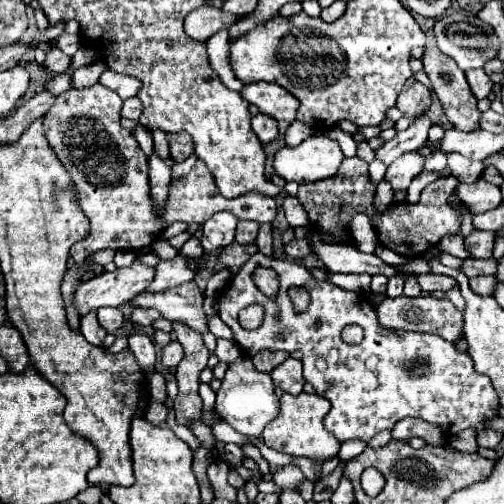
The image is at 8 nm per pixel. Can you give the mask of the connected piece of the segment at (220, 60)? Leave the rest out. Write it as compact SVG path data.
M219 29L215 35L207 39L207 49L209 49L209 59L211 65L219 71L219 77L225 81L225 85L233 91L241 91L243 83L233 75L231 65L229 65L229 47L227 47L227 29Z

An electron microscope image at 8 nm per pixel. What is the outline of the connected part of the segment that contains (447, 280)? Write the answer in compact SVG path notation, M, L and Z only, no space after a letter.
M427 273L427 275L419 275L419 285L421 285L423 291L429 291L429 293L435 293L435 291L447 293L449 289L459 287L459 281L453 279L453 277L447 277L447 275Z

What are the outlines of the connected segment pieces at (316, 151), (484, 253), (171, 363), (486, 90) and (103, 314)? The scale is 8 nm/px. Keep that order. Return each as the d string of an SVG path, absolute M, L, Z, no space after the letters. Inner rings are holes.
M313 135L297 147L279 149L273 157L273 169L285 181L303 185L335 175L341 161L343 153L337 141L325 135Z
M473 231L465 239L465 249L469 251L471 257L487 259L493 253L493 241L495 241L495 237L491 231Z
M171 341L171 343L163 349L163 365L169 367L169 369L173 369L173 367L177 367L177 365L181 363L183 355L185 355L185 353L183 353L181 343L179 343L179 341Z
M469 69L465 75L467 75L467 83L477 99L485 99L491 93L493 81L489 79L489 75L483 69Z
M101 307L97 311L97 321L107 333L115 333L123 325L123 313L115 307Z

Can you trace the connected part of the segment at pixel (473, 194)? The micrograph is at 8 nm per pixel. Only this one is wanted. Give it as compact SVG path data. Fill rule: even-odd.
M475 181L471 185L459 185L455 193L469 207L473 215L491 211L501 203L501 189L489 181Z

